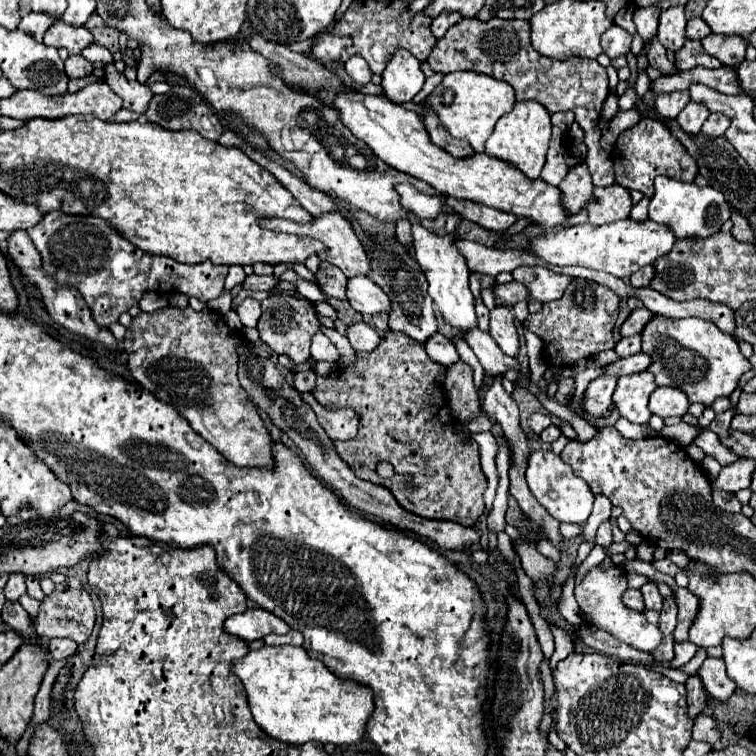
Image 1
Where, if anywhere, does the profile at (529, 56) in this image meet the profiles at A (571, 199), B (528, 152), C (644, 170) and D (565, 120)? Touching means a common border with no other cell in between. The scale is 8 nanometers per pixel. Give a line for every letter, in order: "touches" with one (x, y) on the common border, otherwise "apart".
A: touches (589, 173)
B: touches (534, 100)
C: touches (612, 165)
D: touches (573, 114)

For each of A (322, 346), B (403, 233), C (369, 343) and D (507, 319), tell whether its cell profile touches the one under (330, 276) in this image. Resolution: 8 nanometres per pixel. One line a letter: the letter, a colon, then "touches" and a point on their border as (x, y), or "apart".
A: apart
B: apart
C: apart
D: apart

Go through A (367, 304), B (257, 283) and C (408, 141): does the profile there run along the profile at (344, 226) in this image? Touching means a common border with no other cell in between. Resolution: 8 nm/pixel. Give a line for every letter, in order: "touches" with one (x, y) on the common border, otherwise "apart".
A: touches (358, 274)
B: apart
C: apart

